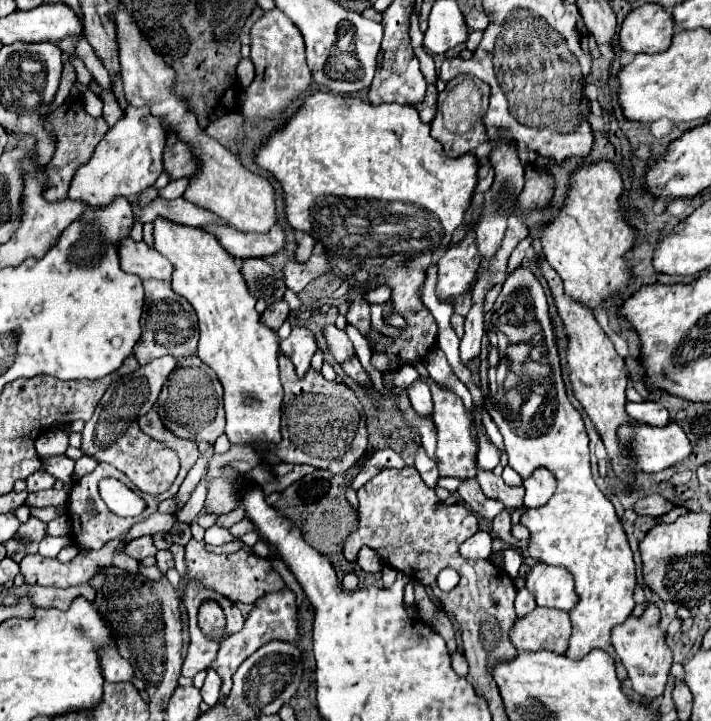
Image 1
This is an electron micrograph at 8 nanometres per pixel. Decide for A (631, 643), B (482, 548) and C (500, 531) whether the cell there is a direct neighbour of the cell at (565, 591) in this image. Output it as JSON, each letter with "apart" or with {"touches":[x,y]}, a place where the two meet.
{"A":"apart","B":"apart","C":"apart"}

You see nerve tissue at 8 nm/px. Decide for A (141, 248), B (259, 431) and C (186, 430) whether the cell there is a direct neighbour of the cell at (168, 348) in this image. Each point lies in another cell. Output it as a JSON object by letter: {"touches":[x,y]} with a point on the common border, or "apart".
{"A":{"touches":[157,279]},"B":{"touches":[193,309]},"C":{"touches":[186,356]}}

